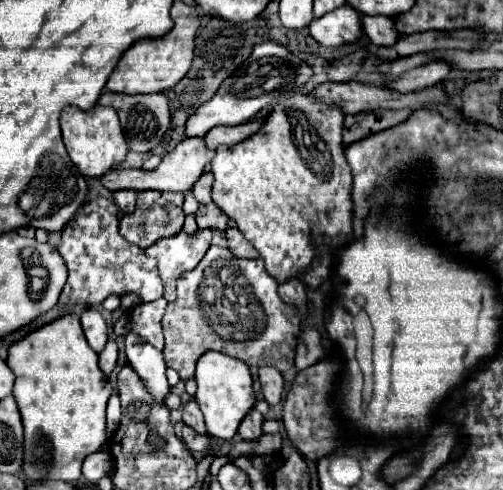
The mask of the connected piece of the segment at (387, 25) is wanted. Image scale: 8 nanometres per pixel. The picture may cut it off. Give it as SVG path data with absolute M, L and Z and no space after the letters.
M363 16L363 32L377 46L393 46L399 40L395 22L387 16Z

